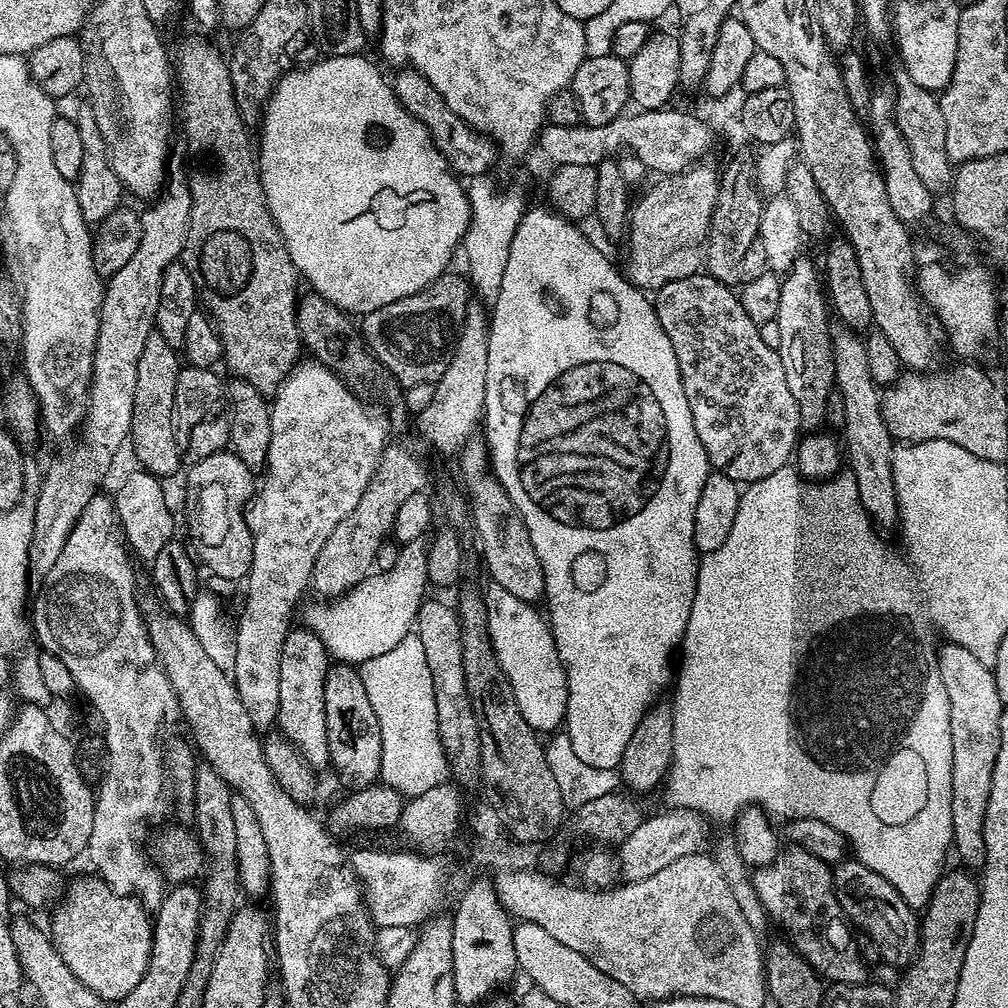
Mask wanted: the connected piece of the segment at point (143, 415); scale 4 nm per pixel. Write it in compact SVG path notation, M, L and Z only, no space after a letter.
M153 330L142 346L142 355L138 357L130 445L140 463L137 465L161 478L174 475L182 465L182 440L176 430L176 391L181 367L182 360L177 349L170 347L162 334Z

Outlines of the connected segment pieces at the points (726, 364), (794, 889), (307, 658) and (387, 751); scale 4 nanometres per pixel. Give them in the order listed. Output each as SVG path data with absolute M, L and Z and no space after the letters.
M697 274L690 278L678 278L678 282L666 282L666 286L656 289L654 307L658 314L658 322L662 322L662 330L666 330L666 338L670 338L670 346L674 346L674 358L678 358L678 370L682 374L682 390L686 390L686 402L690 402L694 430L698 434L698 442L702 442L702 450L706 450L709 465L741 486L753 484L762 478L770 478L770 474L789 467L791 460L788 459L791 456L793 459L798 448L798 441L802 436L798 402L794 402L794 394L790 394L790 385L786 383L786 370L782 370L782 358L779 351L766 346L766 342L762 342L760 325L750 322L746 310L742 310L739 295L729 285L718 282L713 276Z
M788 846L769 864L755 869L751 878L769 921L780 924L788 943L825 981L833 985L863 984L869 979L870 968L856 950L854 928L836 897L829 864L806 850Z
M307 626L293 627L282 646L282 682L278 685L280 703L279 731L306 758L310 767L329 767L328 735L326 734L326 674L330 667L328 647Z
M409 634L398 642L387 654L378 654L378 658L370 658L365 664L359 665L362 683L366 685L366 694L370 698L370 706L374 706L374 714L378 714L378 726L382 734L382 766L380 767L380 780L400 792L404 798L411 798L418 794L426 794L426 790L431 790L433 786L445 783L449 779L448 759L442 746L442 738L438 734L438 706L434 706L434 678L430 678L430 665L426 662L426 654L422 647L422 638L414 634Z

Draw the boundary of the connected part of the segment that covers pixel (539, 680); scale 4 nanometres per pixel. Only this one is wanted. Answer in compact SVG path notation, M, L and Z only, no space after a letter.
M489 583L487 587L482 595L490 642L498 658L498 666L514 690L514 702L518 702L522 718L526 718L537 733L555 733L564 724L568 687L566 670L558 658L558 646L554 646L552 629L548 627L541 609L539 612L539 607L522 602L522 598L514 598L510 590L502 590L502 586L497 584Z

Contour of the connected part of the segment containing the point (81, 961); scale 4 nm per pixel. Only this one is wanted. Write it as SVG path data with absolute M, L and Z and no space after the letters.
M95 874L84 876L81 880L72 880L67 885L67 891L62 899L55 905L56 921L50 927L51 935L58 954L62 954L62 962L70 966L74 978L82 982L82 986L90 986L94 994L104 1000L115 1002L126 998L148 969L152 957L152 925L149 909L145 908L135 896L120 896L105 881Z

